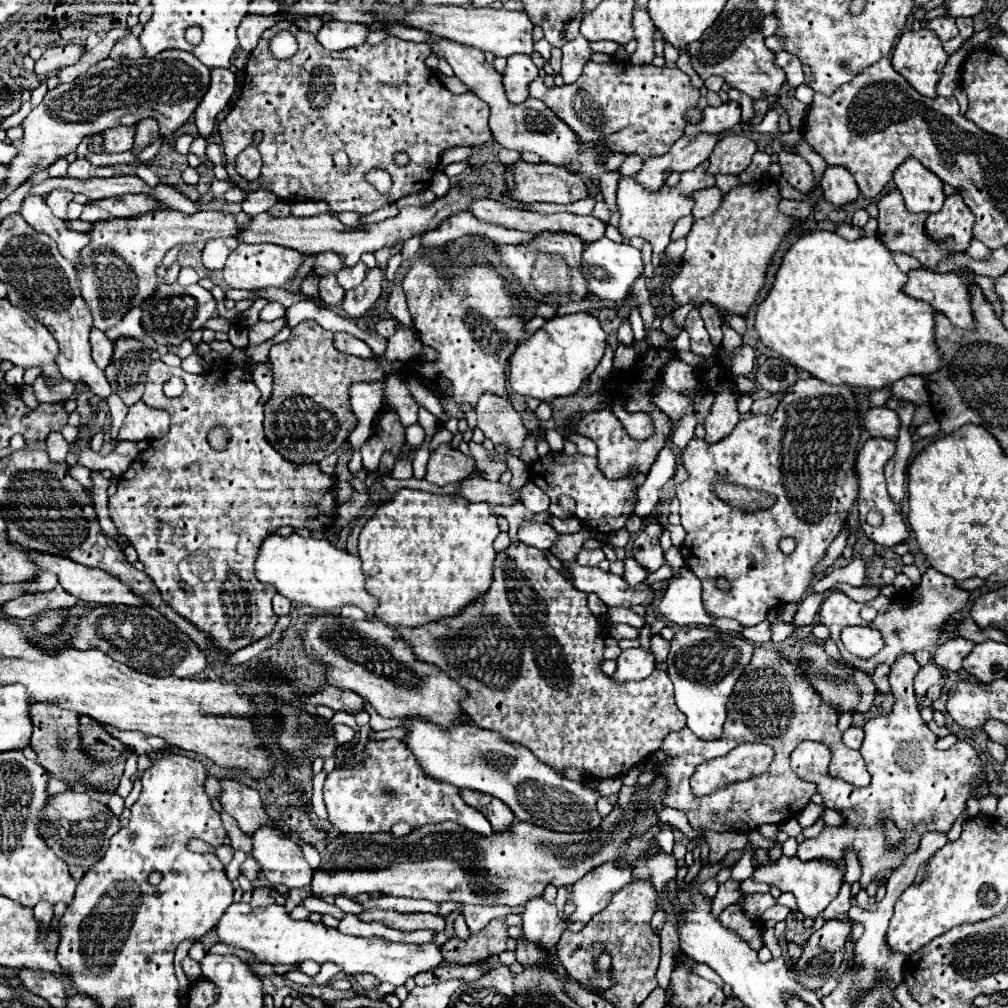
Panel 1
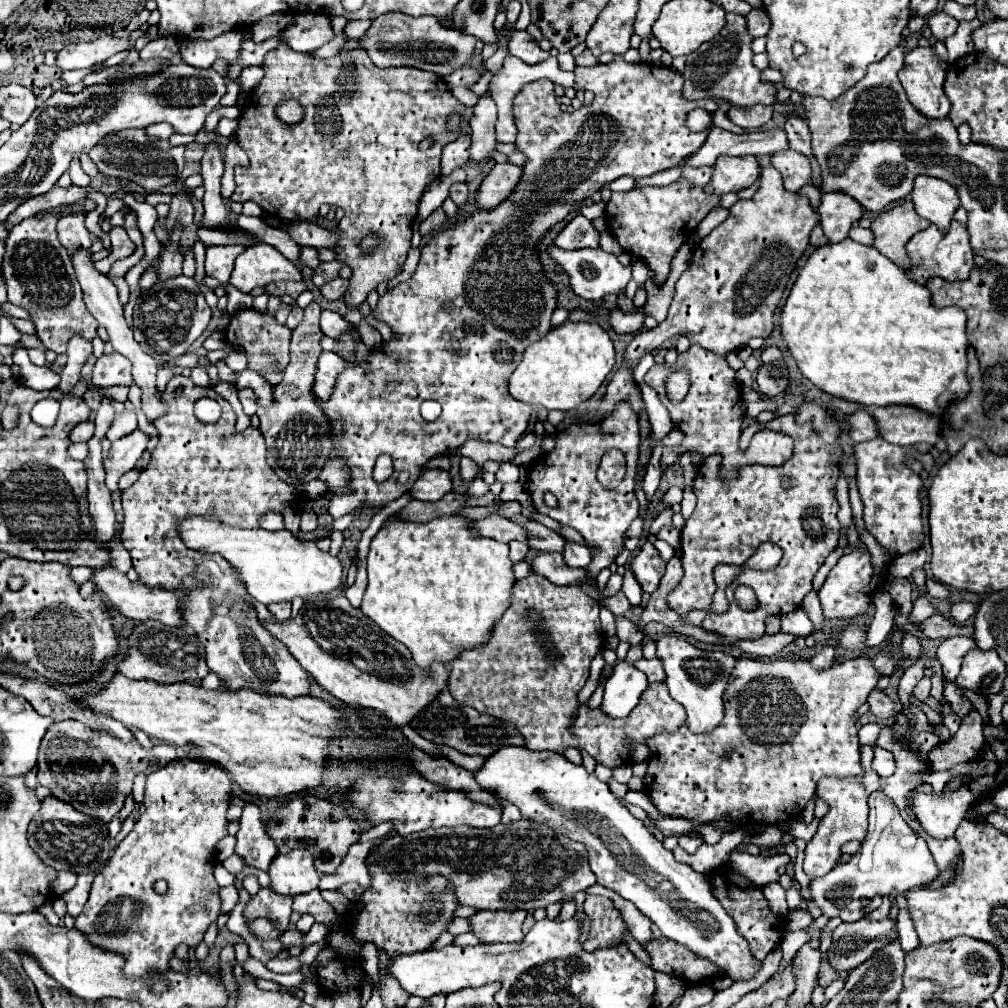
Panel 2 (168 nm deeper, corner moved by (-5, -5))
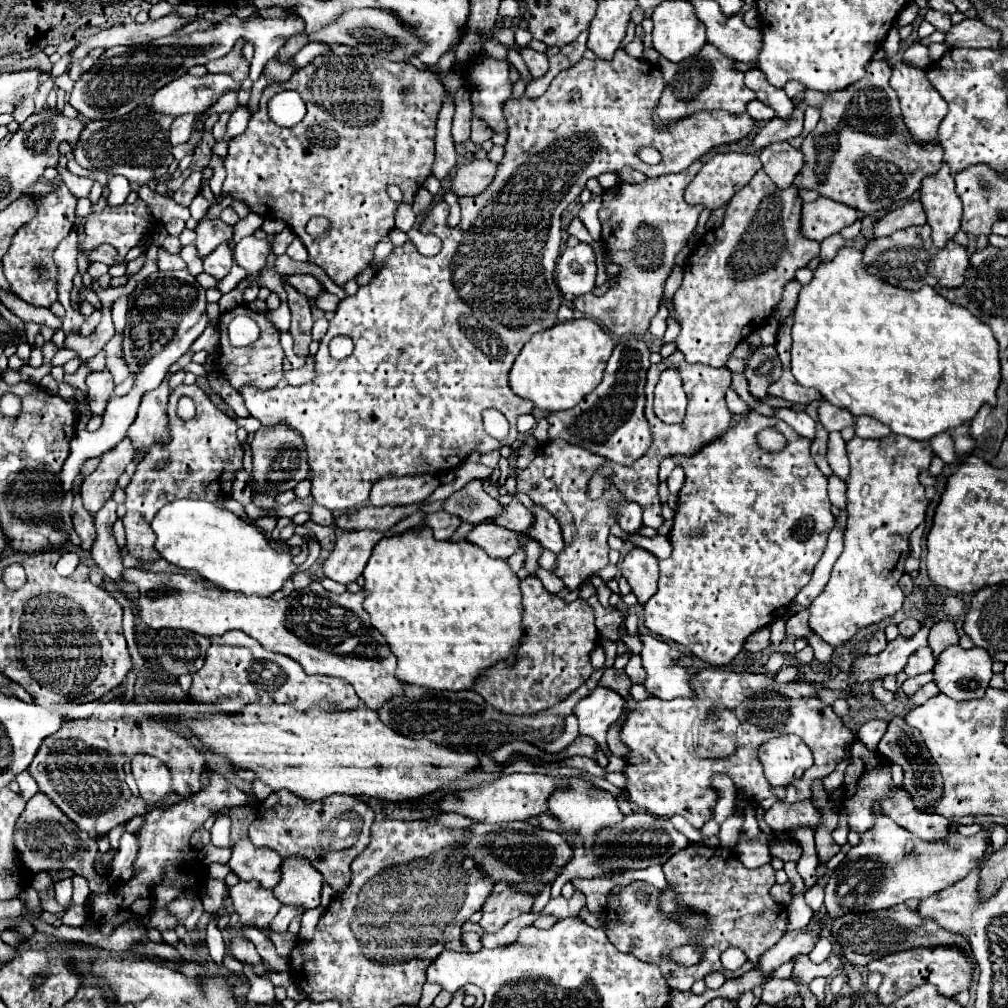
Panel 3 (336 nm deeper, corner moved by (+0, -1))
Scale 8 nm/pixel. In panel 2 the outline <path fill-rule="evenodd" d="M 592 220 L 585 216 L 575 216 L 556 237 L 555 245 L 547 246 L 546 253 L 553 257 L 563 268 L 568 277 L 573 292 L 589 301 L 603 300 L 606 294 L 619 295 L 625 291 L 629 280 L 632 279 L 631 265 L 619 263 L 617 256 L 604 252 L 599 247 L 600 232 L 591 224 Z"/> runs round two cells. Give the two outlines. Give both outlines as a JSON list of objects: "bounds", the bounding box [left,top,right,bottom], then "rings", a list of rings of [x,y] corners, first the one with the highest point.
[{"bounds":[555,216,600,251],"rings":[[[575,216],[556,237],[555,245],[566,251],[599,247],[600,232],[585,216]]]},{"bounds":[545,245,632,302],"rings":[[[551,245],[550,247],[547,246],[545,250],[562,266],[563,273],[567,275],[573,292],[579,298],[593,302],[603,300],[606,294],[619,295],[625,291],[629,280],[632,279],[631,265],[623,266],[619,263],[617,256],[604,252],[600,247],[566,251],[556,245]]]}]

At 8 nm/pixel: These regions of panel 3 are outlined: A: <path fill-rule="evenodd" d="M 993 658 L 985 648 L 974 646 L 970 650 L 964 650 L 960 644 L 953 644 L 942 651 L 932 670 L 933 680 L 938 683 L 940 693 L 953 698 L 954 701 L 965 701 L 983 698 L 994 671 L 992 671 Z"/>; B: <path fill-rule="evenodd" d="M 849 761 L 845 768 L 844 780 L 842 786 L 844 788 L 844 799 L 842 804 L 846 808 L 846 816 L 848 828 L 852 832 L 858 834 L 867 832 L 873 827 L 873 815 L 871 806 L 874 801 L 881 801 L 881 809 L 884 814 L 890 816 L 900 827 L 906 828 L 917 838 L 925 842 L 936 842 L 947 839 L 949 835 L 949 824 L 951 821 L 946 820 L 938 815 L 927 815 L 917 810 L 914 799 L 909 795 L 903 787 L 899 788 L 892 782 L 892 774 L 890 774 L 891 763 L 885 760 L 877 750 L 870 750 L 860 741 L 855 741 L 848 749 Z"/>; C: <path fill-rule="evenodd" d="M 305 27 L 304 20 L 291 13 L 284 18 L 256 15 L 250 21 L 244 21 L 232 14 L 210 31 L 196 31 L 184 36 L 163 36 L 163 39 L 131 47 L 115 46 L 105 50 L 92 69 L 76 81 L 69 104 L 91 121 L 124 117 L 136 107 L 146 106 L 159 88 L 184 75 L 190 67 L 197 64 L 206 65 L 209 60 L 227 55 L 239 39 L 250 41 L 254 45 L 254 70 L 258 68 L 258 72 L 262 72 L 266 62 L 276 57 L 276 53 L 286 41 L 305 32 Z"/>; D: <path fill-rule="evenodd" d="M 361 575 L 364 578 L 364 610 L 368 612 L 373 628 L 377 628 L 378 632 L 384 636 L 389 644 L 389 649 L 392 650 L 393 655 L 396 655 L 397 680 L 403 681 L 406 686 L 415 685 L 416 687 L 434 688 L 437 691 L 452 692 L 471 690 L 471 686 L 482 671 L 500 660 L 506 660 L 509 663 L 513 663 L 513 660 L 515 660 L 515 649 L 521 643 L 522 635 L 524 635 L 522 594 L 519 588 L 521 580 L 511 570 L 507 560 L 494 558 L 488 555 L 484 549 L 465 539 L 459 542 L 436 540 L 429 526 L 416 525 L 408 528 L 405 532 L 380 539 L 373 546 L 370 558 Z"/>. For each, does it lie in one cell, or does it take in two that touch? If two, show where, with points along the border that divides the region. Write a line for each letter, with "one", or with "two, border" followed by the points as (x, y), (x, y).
A: one
B: one
C: one
D: one

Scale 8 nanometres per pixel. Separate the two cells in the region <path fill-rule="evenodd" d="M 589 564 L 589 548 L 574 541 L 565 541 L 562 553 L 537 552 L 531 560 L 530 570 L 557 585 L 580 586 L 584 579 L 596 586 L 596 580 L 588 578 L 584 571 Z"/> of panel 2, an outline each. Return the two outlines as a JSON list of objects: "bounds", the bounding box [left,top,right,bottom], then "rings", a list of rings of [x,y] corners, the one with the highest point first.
[{"bounds":[562,541,590,569],"rings":[[[565,541],[565,545],[562,545],[562,555],[565,564],[571,568],[585,569],[590,564],[589,548],[574,541]]]},{"bounds":[530,551,596,586],"rings":[[[539,551],[531,560],[530,566],[531,571],[553,584],[580,586],[580,581],[584,579],[596,586],[596,580],[588,578],[584,569],[571,568],[565,564],[563,555],[559,552]]]}]

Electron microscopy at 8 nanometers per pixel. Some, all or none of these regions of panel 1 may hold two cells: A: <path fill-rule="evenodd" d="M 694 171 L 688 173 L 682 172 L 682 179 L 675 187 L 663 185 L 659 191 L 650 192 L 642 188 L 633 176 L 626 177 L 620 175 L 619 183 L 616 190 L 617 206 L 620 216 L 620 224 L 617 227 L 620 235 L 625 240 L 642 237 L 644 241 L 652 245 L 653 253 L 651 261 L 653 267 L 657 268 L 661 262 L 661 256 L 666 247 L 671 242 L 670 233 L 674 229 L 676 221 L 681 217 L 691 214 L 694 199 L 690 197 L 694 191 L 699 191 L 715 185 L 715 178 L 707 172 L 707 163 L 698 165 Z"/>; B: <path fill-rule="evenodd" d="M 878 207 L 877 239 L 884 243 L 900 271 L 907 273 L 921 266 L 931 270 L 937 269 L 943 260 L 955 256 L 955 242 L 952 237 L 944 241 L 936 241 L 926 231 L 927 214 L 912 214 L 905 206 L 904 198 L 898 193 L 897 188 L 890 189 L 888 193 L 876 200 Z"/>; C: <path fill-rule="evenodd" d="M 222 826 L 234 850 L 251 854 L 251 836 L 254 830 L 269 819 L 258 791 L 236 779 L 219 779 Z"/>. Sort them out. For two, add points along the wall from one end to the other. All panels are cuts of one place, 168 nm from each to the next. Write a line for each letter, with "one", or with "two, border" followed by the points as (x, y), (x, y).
A: one
B: two, border (891, 252), (901, 251), (910, 254), (921, 265)
C: two, border (224, 811), (237, 824), (250, 836)

